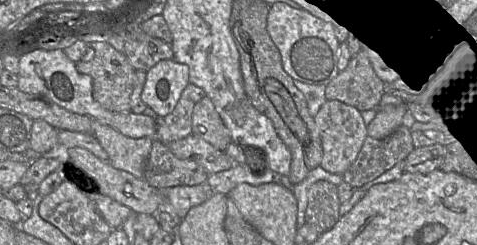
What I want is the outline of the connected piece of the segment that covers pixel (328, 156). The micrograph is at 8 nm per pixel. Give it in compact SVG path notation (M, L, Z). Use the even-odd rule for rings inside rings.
M326 100L316 116L315 124L318 128L322 142L321 167L327 172L343 175L356 160L365 138L367 127L361 111L339 100Z

